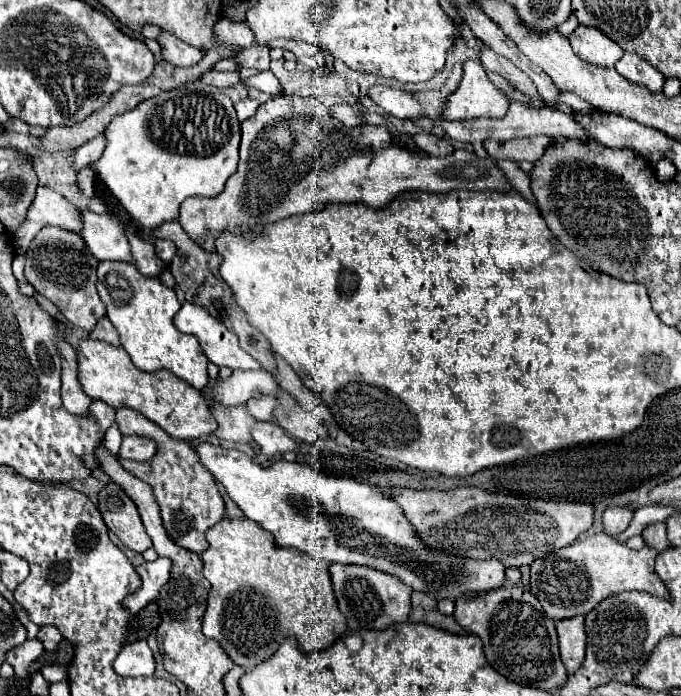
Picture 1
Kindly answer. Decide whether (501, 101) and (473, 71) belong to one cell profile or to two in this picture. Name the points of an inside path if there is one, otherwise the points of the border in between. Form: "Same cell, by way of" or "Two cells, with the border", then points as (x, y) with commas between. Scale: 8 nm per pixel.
Same cell, by way of (487, 96)

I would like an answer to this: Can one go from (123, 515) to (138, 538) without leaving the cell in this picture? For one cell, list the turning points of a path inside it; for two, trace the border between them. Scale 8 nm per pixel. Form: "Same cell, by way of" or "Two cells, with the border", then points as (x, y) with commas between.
Same cell, by way of (126, 528)

